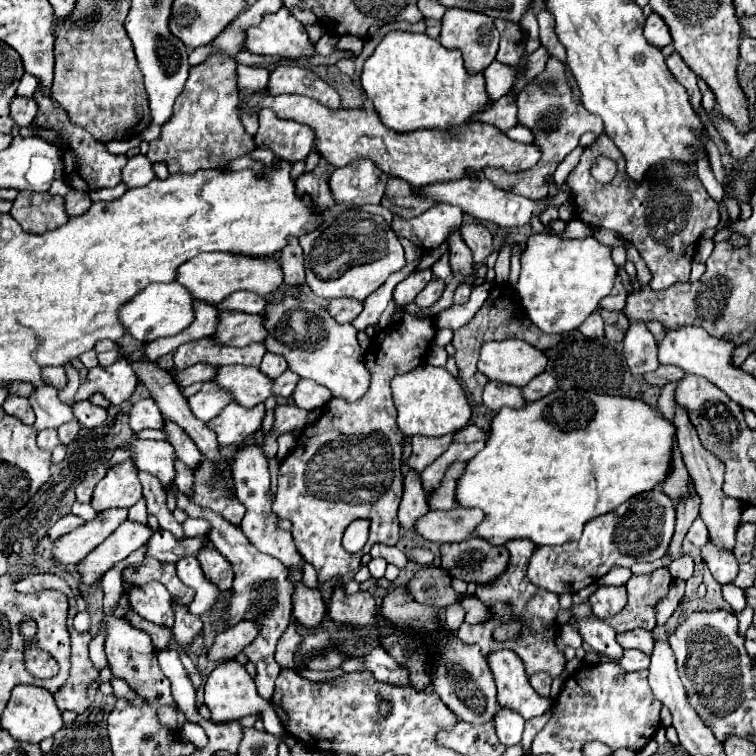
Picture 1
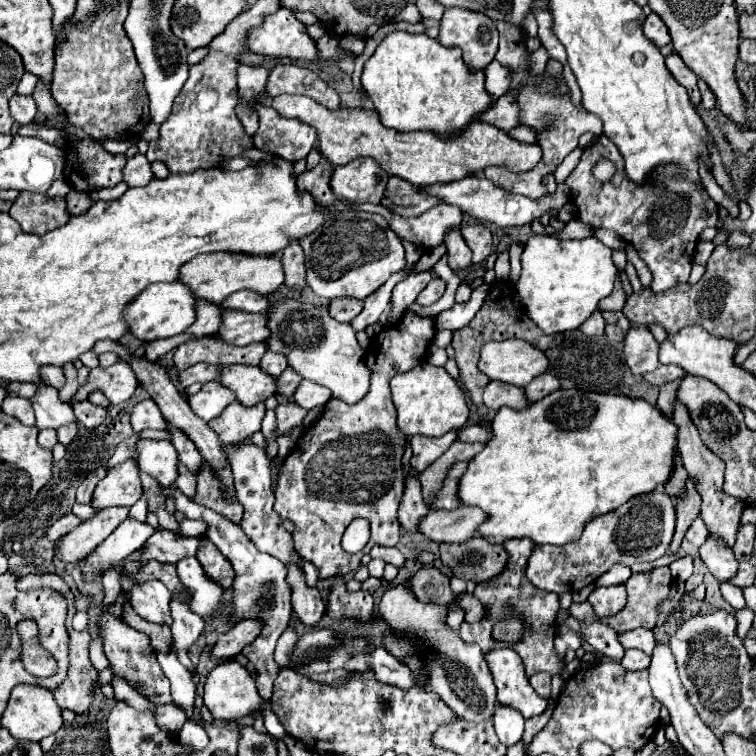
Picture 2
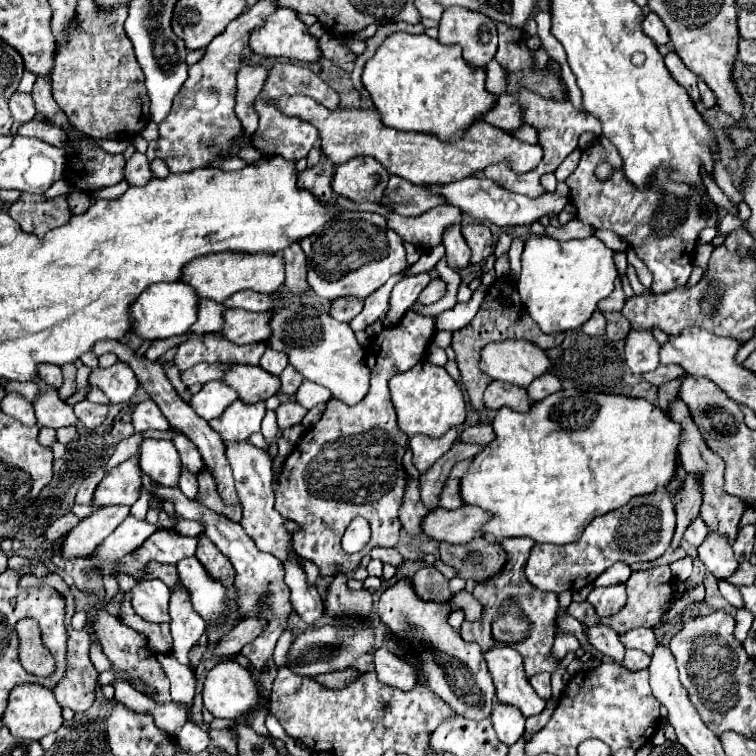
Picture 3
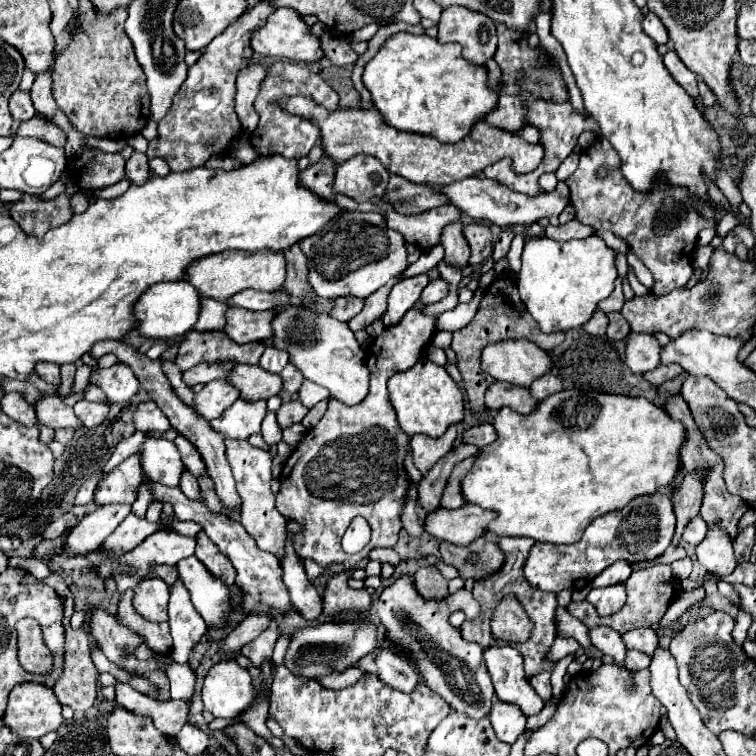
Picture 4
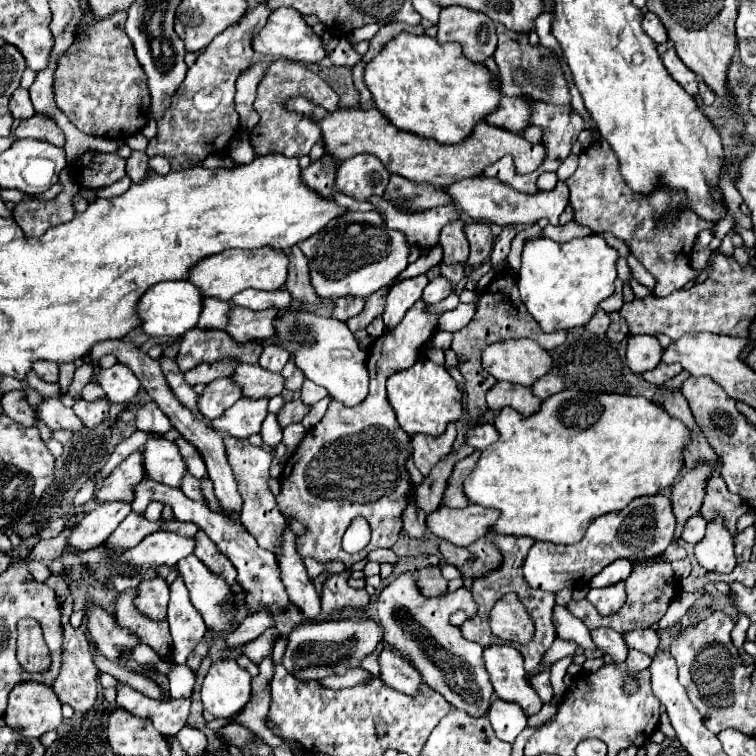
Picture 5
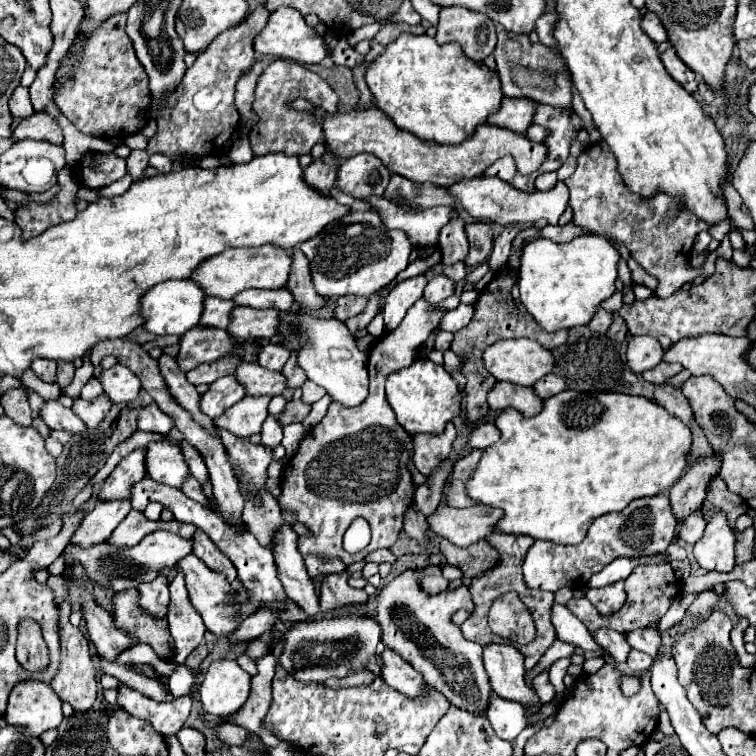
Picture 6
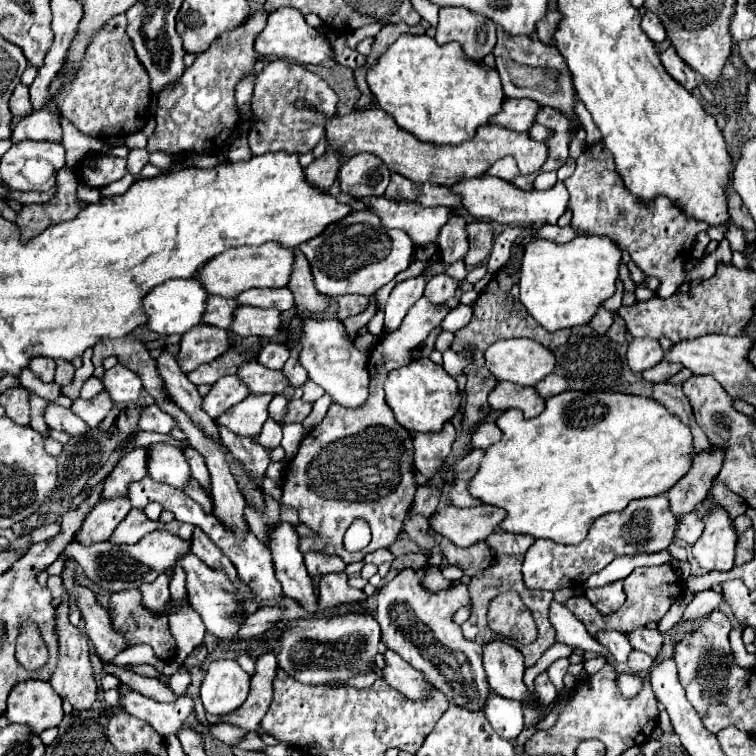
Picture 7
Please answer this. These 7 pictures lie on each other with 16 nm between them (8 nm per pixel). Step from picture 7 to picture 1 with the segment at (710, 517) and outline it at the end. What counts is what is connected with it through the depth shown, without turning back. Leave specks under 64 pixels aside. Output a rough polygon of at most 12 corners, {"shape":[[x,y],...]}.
{"shape":[[712,542],[702,548],[706,566],[720,586],[734,582],[738,562]]}

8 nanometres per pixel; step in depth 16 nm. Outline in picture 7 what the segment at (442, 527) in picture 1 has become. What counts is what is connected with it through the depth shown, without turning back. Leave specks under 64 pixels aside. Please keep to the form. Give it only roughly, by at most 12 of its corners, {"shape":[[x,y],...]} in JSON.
{"shape":[[440,506],[430,528],[456,546],[486,540],[504,510]]}

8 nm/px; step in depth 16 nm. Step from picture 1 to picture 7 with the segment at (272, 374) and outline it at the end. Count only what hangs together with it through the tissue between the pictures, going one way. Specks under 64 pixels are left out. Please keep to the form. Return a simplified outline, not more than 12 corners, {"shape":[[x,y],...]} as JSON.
{"shape":[[268,342],[258,362],[272,370],[282,370],[290,352],[280,342]]}

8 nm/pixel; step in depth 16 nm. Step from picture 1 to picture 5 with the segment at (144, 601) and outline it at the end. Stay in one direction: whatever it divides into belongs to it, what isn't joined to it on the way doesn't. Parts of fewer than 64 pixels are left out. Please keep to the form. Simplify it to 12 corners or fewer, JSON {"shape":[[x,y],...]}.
{"shape":[[146,580],[136,588],[136,608],[166,620],[168,584]]}

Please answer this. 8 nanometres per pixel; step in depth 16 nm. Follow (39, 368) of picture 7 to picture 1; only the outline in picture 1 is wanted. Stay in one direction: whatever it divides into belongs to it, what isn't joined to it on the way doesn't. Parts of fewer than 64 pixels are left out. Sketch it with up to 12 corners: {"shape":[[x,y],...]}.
{"shape":[[62,366],[42,370],[42,378],[56,390],[66,386],[66,372]]}

